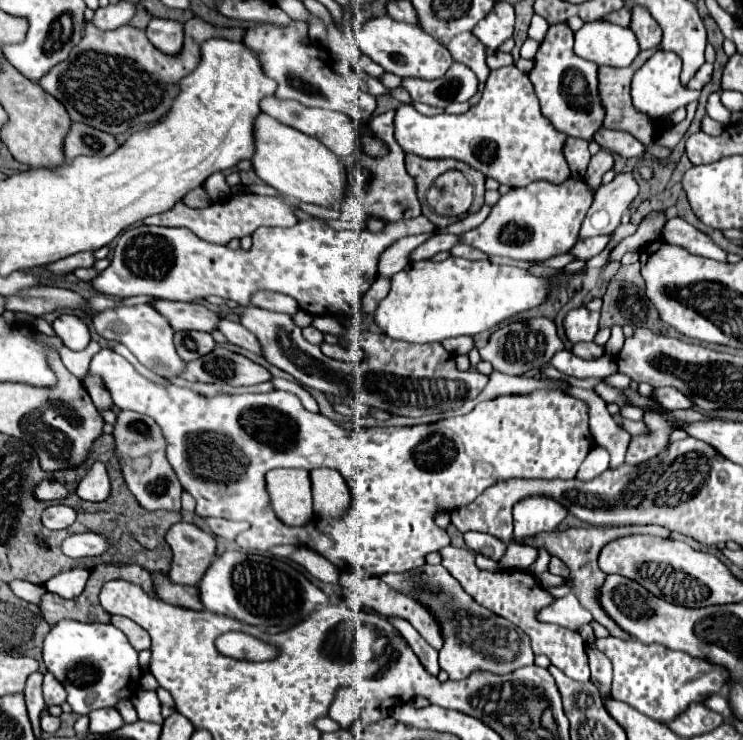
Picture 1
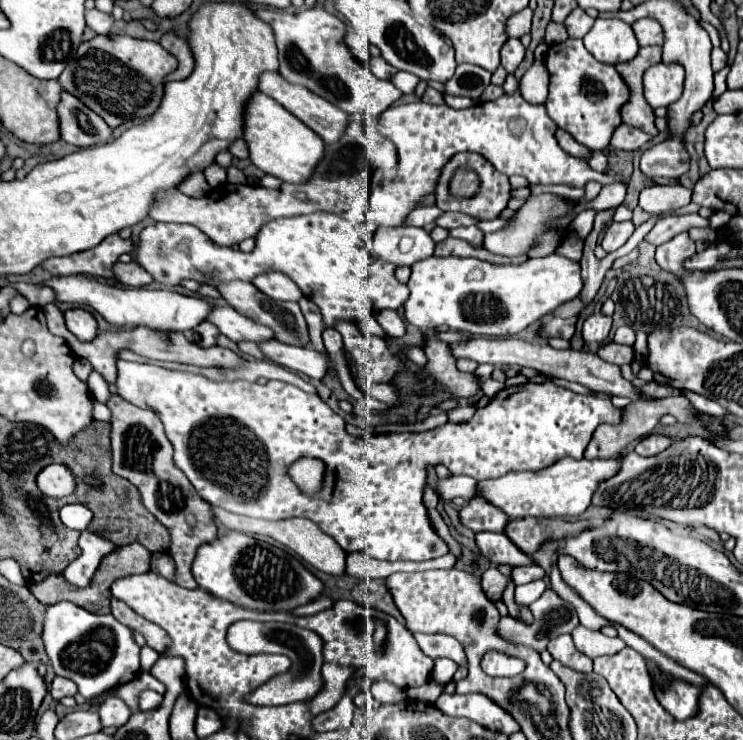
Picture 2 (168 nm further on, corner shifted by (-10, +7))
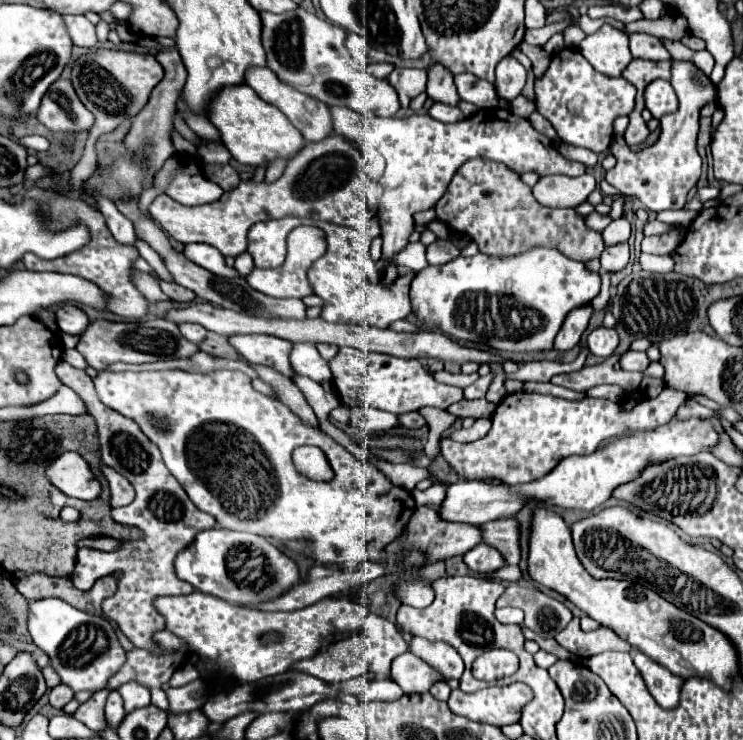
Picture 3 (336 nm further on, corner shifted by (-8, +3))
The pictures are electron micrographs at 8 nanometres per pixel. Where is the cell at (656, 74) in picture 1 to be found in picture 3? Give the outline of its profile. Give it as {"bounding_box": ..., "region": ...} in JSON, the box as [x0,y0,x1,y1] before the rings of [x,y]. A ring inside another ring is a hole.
{"bounding_box":[645,80,677,118],"region":[[[653,80],[645,90],[645,108],[653,118],[661,118],[667,112],[677,110],[677,94],[667,80]]]}

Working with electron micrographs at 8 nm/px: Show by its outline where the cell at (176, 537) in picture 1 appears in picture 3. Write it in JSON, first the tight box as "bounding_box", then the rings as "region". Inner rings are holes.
{"bounding_box":[55,360,215,652],"region":[[[61,360],[55,366],[57,378],[69,386],[83,402],[87,412],[95,418],[97,424],[97,438],[99,438],[99,452],[101,452],[101,472],[109,482],[111,490],[111,518],[123,526],[133,526],[141,530],[141,536],[137,540],[123,540],[121,546],[113,552],[97,552],[81,548],[77,552],[75,570],[71,576],[71,582],[77,590],[91,590],[91,586],[105,576],[111,576],[115,572],[121,572],[121,584],[117,586],[117,592],[103,600],[103,612],[109,616],[119,630],[137,646],[157,652],[157,646],[153,642],[153,632],[163,630],[165,622],[161,614],[157,614],[153,606],[153,598],[157,596],[181,596],[191,594],[193,586],[181,582],[175,576],[173,560],[179,550],[189,546],[193,538],[201,530],[209,530],[215,526],[215,518],[197,510],[193,502],[189,502],[189,496],[179,486],[179,482],[169,474],[161,460],[159,448],[139,430],[139,426],[117,414],[115,410],[109,410],[103,406],[95,394],[95,386],[91,378],[85,374],[85,370],[77,370],[65,360]],[[107,464],[107,466],[105,466]],[[111,466],[111,468],[109,468]],[[117,470],[117,472],[115,472]],[[123,476],[133,484],[129,484]],[[135,488],[135,490],[133,490]],[[137,492],[137,496],[135,496]],[[135,498],[135,500],[133,500]],[[129,504],[129,506],[127,506]],[[125,506],[125,508],[117,508]]]}

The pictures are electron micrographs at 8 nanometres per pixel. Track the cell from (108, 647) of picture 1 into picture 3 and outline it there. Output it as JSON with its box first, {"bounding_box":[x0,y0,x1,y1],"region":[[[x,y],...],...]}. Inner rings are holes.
{"bounding_box":[27,598,125,692],"region":[[[57,598],[31,600],[27,626],[33,644],[49,654],[53,668],[61,676],[61,682],[67,684],[73,692],[103,690],[107,686],[107,680],[125,662],[125,650],[121,648],[111,624],[101,616],[85,614],[63,600]]]}

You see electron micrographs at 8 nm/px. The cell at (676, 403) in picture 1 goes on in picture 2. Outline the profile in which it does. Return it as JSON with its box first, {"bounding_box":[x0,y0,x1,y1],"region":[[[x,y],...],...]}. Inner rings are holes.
{"bounding_box":[681,390,727,416],"region":[[[683,390],[681,392],[689,402],[693,402],[693,406],[697,408],[697,410],[701,410],[701,412],[705,412],[705,414],[711,414],[711,416],[725,416],[727,414],[727,410],[721,406],[721,404],[717,404],[715,400],[709,400],[709,398],[703,398],[703,396],[699,396],[699,394],[695,394],[695,392],[687,392],[687,390]]]}

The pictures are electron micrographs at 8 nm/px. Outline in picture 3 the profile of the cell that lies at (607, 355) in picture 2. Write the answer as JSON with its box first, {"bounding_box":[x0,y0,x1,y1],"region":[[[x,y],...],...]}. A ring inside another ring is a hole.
{"bounding_box":[621,350,651,372],"region":[[[629,350],[629,352],[625,352],[625,354],[621,356],[621,368],[623,368],[623,370],[645,372],[645,370],[649,368],[649,364],[651,364],[651,360],[647,358],[645,352],[633,352],[633,350]]]}

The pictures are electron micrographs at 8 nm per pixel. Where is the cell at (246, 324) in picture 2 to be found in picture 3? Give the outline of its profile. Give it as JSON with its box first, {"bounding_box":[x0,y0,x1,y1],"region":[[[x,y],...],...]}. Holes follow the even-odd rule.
{"bounding_box":[229,334,293,380],"region":[[[243,334],[229,338],[229,344],[251,364],[271,366],[283,376],[293,380],[293,370],[289,364],[289,354],[293,350],[291,342],[265,334]]]}

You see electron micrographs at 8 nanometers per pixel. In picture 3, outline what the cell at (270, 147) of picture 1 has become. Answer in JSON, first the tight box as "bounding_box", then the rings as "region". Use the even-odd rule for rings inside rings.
{"bounding_box":[209,84,305,166],"region":[[[247,84],[227,86],[213,106],[209,106],[209,122],[217,128],[221,142],[231,156],[249,166],[267,166],[275,158],[291,158],[305,144],[301,132],[287,120],[287,116],[275,106],[263,102]]]}

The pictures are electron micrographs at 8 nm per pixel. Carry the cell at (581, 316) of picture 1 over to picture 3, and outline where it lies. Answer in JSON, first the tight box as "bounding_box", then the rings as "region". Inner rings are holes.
{"bounding_box":[587,326,619,358],"region":[[[601,326],[589,334],[587,342],[589,342],[589,350],[593,356],[609,358],[615,352],[615,348],[619,346],[619,336],[613,328]]]}

